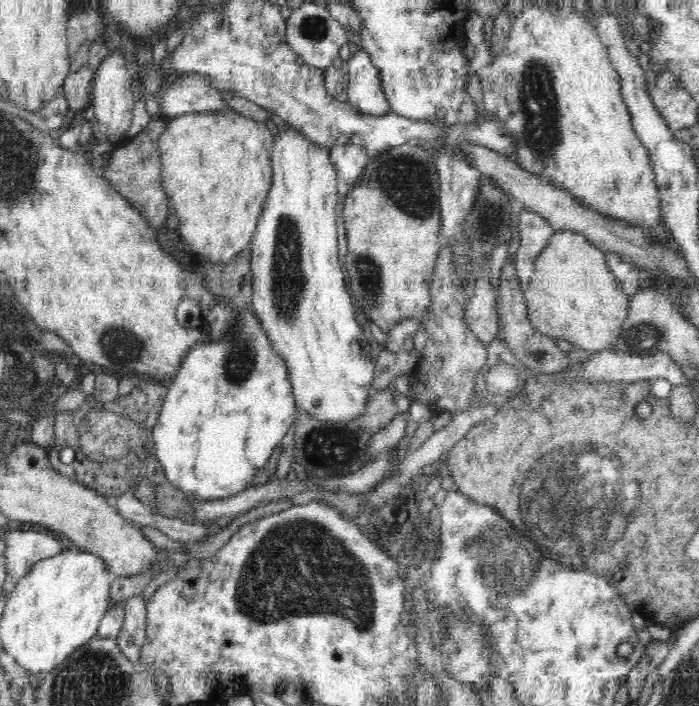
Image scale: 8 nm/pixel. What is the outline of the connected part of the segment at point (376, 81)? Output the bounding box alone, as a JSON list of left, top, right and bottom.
[347,50,391,116]

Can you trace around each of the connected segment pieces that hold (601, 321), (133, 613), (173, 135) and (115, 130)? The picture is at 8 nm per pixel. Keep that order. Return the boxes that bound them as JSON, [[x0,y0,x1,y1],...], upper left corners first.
[[524,230,631,354],[114,594,146,665],[158,111,275,264],[92,48,135,144]]

